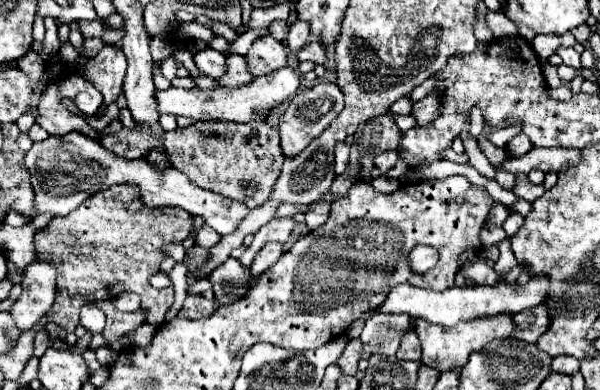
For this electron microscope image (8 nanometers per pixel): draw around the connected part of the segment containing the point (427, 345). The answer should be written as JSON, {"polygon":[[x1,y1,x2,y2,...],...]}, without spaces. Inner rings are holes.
{"polygon":[[481,317,481,321,463,321,461,325,455,327,443,327,443,325,433,325,429,321,413,321,413,329,421,341,421,361,437,371,449,371,455,367,465,365,467,357,473,351,479,351,487,347,493,339,505,339,515,331,515,325,511,317]]}

